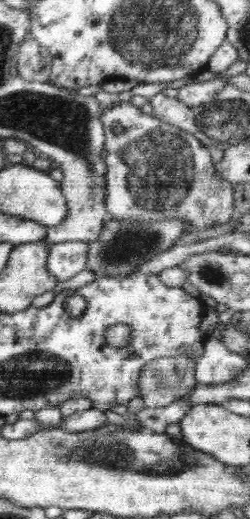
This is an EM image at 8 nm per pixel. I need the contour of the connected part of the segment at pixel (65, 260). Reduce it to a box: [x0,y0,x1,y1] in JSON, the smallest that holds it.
[48,240,87,281]

